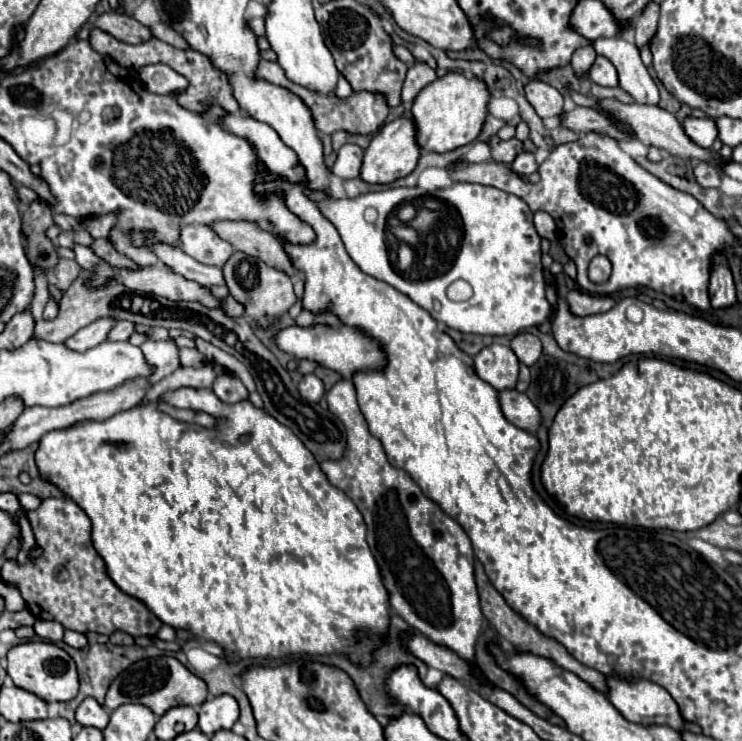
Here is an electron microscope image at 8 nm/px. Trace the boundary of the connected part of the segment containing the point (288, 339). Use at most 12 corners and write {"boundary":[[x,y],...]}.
{"boundary":[[341,326],[277,332],[277,346],[351,378],[377,370],[385,354],[359,330]]}

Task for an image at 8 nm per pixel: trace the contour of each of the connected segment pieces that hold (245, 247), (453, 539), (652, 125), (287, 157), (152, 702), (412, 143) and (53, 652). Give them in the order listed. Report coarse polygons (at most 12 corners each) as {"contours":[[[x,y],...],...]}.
{"contours":[[[221,220],[209,228],[231,246],[293,274],[283,246],[247,220]],[[351,380],[321,470],[359,508],[391,608],[473,660],[469,536],[389,464]],[[601,100],[599,106],[631,126],[645,146],[673,156],[717,162],[699,148],[675,114],[645,104]],[[225,116],[225,130],[249,140],[261,162],[291,182],[297,156],[277,132],[249,116]],[[177,658],[139,660],[105,706],[137,702],[155,716],[205,702],[207,686]],[[399,116],[373,136],[361,178],[389,184],[415,170],[415,120]],[[51,642],[7,652],[15,686],[45,702],[77,696],[73,658]]]}

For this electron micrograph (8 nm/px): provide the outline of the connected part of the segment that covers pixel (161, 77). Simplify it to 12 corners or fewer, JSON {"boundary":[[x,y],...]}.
{"boundary":[[165,64],[143,66],[139,80],[153,94],[171,96],[187,80]]}

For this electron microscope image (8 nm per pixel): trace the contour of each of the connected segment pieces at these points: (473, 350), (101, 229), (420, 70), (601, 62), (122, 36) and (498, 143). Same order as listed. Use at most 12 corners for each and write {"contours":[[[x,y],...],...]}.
{"contours":[[[453,328],[443,330],[471,358],[493,344],[491,336],[463,334]],[[117,212],[91,216],[87,232],[93,238],[109,238]],[[425,62],[409,68],[403,106],[409,108],[427,84],[437,80]],[[605,56],[595,58],[589,78],[599,86],[617,86],[617,70]],[[121,12],[99,14],[93,28],[139,44],[151,38],[147,26]],[[517,138],[489,140],[493,160],[511,164],[523,142]]]}

